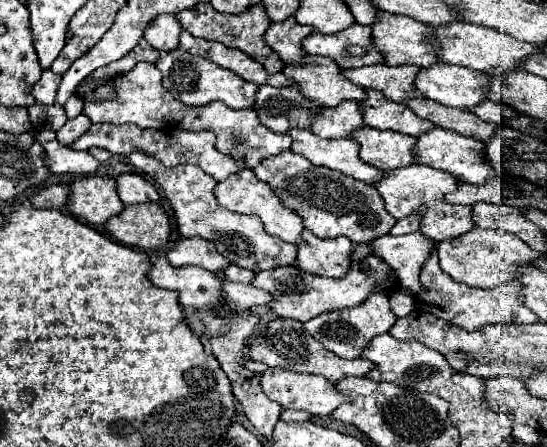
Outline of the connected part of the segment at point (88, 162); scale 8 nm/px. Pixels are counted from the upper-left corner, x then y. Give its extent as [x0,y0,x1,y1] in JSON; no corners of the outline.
[35,130,99,176]

